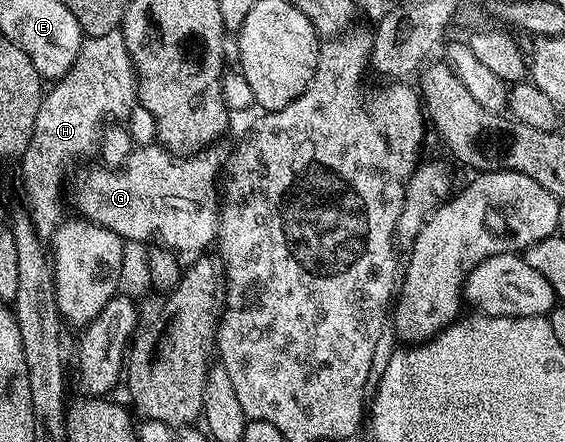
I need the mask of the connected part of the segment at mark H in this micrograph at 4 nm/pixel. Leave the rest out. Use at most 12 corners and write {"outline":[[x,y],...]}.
{"outline":[[121,28],[86,37],[45,90],[20,158],[39,237],[64,220],[70,168],[137,101]]}

